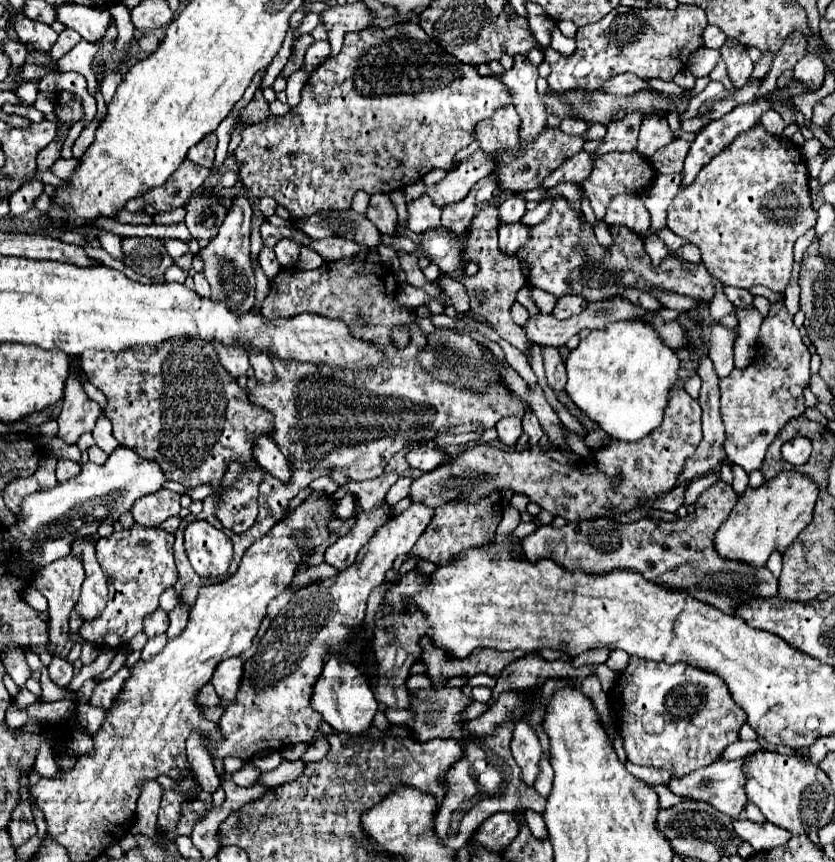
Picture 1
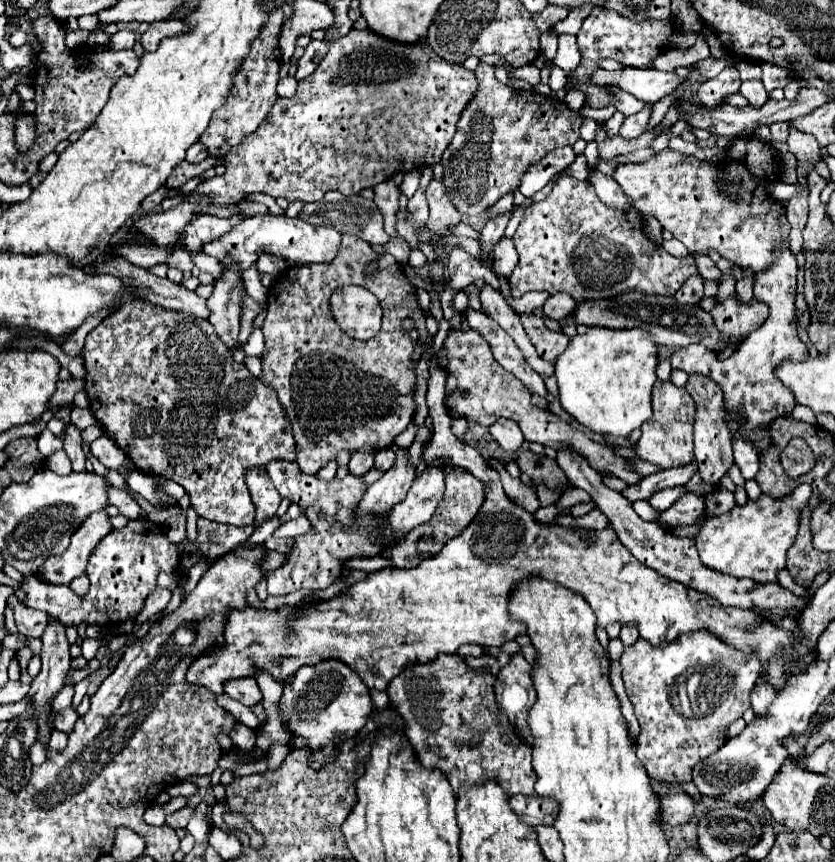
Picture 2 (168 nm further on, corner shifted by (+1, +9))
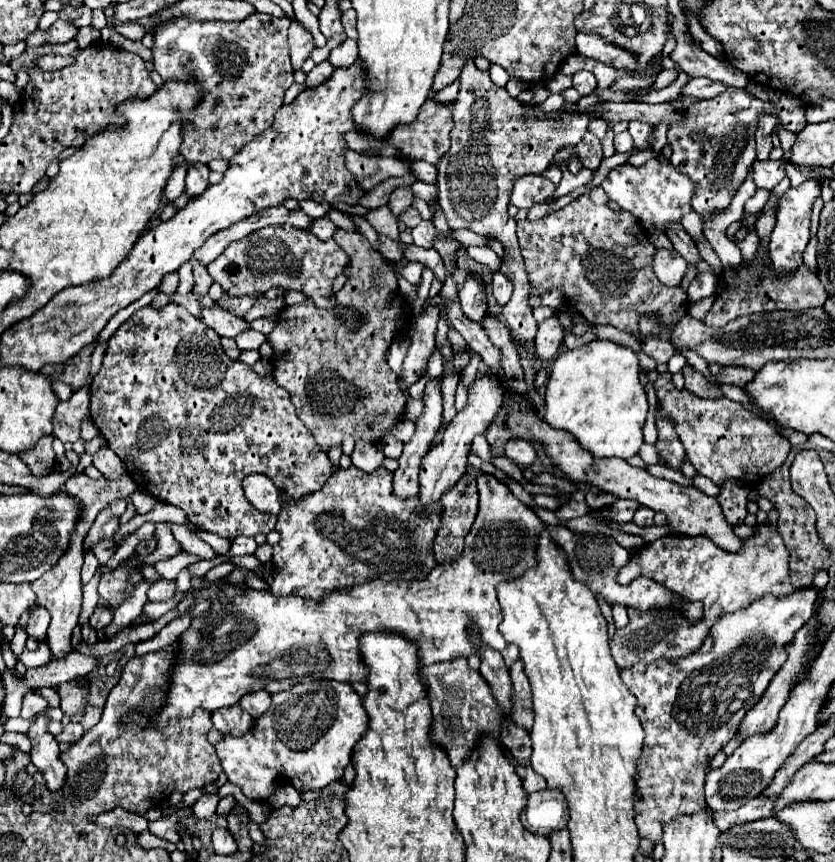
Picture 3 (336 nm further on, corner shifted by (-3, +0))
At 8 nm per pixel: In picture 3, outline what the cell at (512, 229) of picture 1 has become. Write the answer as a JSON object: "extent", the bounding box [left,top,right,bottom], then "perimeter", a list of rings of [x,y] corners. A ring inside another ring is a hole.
{"extent":[491,272,513,306],"perimeter":[[[497,272],[497,274],[493,274],[491,288],[493,288],[493,296],[495,296],[497,304],[499,304],[499,306],[505,306],[507,300],[511,298],[511,292],[513,292],[511,282],[509,282],[501,272]]]}

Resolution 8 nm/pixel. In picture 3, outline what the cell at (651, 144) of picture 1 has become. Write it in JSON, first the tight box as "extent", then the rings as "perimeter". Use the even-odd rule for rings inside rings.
{"extent":[615,132,633,152],"perimeter":[[[629,132],[615,134],[615,150],[617,152],[631,152],[633,150],[633,140],[631,140]]]}

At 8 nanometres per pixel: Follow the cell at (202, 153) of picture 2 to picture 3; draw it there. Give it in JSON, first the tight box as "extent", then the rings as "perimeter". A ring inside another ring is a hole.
{"extent":[185,164,209,200],"perimeter":[[[193,164],[193,168],[187,172],[187,180],[185,180],[185,194],[193,200],[197,196],[201,196],[205,192],[205,188],[209,186],[209,168],[205,164]]]}

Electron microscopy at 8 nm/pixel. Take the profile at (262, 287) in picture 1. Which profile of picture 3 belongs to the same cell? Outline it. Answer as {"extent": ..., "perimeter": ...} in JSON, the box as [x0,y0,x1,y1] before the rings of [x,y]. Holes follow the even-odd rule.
{"extent":[234,329,267,350],"perimeter":[[[253,329],[246,330],[245,332],[237,335],[234,339],[238,346],[238,348],[243,350],[251,350],[256,349],[258,350],[260,346],[267,341],[267,336],[261,332],[258,332]]]}

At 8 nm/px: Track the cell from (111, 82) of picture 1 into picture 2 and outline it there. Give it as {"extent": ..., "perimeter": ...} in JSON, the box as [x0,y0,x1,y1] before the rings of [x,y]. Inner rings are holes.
{"extent":[109,29,135,51],"perimeter":[[[121,29],[117,31],[111,41],[109,41],[109,47],[113,51],[121,51],[121,49],[131,49],[135,45],[135,33],[133,31],[127,31],[127,29]]]}

